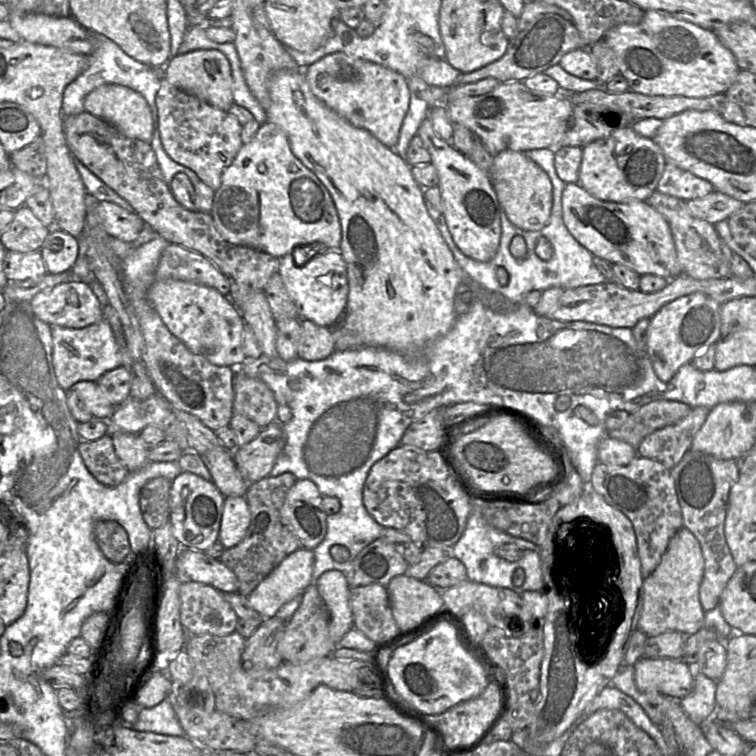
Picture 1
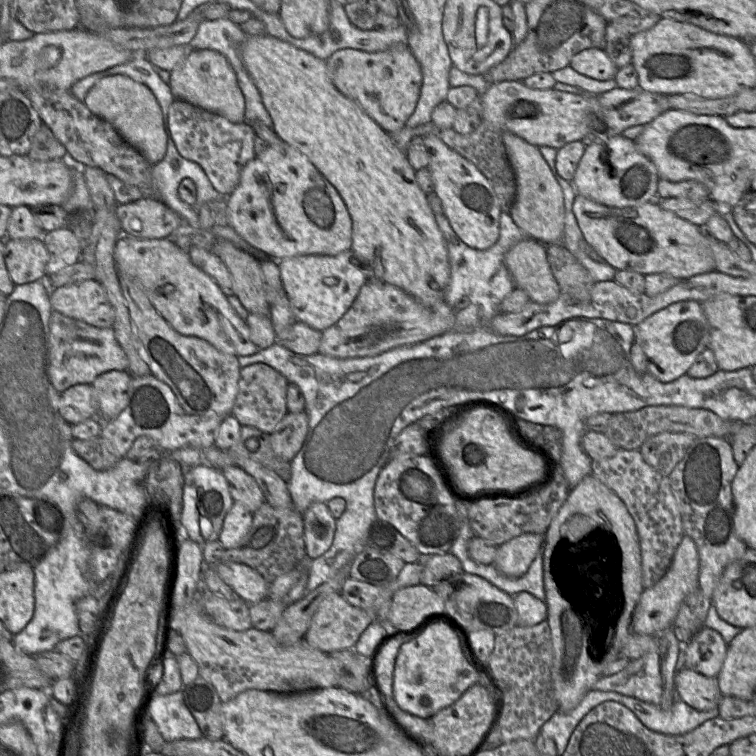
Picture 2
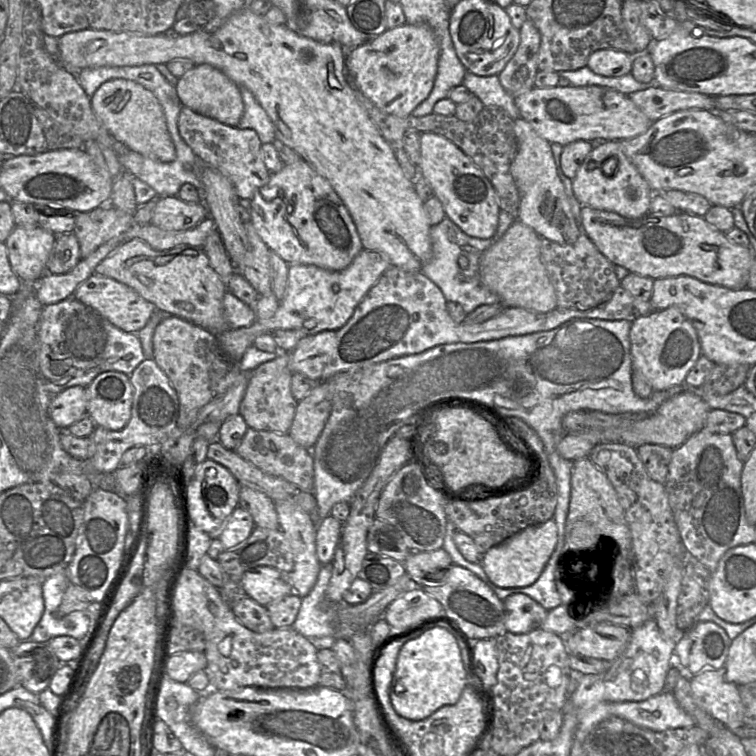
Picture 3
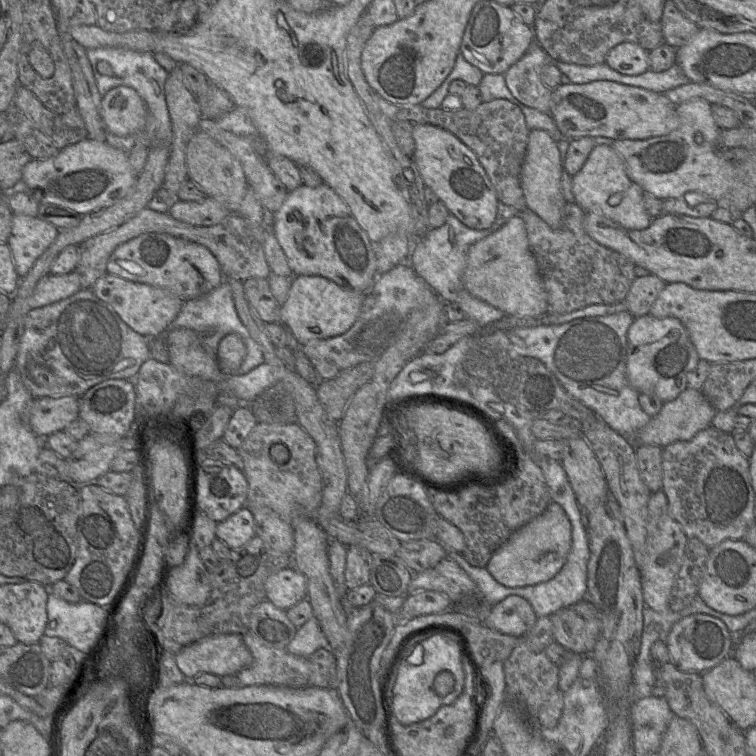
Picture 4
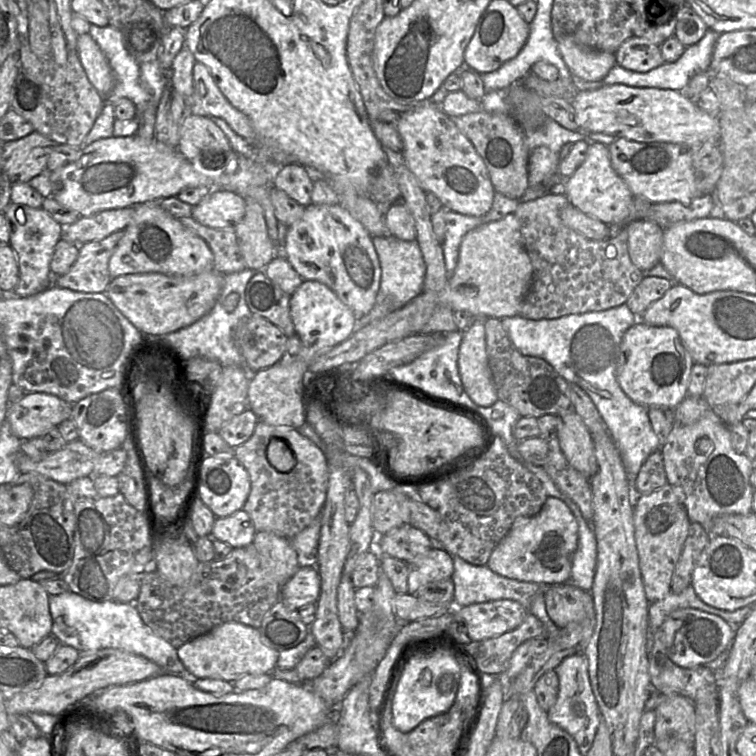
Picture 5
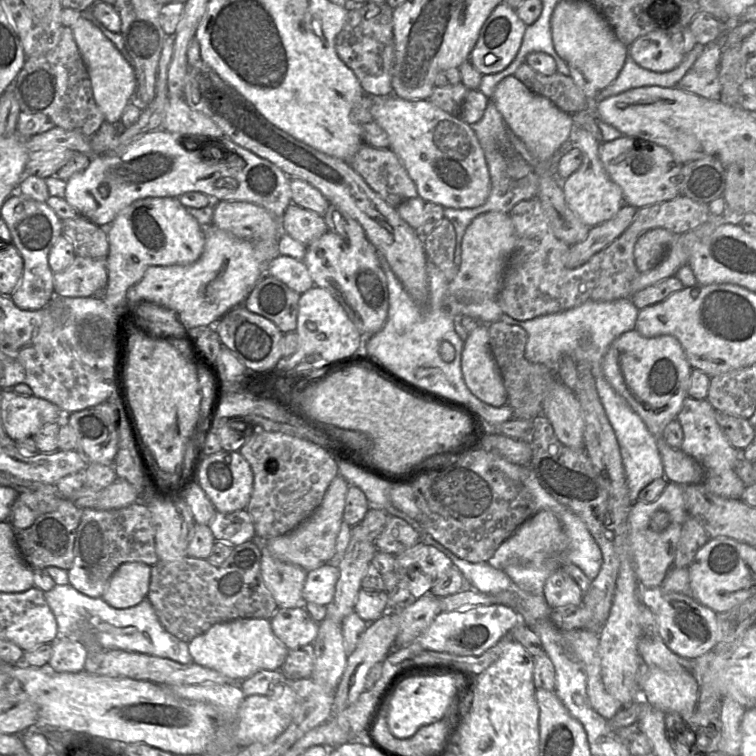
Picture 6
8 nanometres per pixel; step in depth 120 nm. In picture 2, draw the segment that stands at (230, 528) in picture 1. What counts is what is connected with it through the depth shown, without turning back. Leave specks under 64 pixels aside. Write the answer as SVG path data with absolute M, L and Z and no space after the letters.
M234 501L224 518L218 541L225 549L237 547L248 534L252 519L252 512L242 503Z

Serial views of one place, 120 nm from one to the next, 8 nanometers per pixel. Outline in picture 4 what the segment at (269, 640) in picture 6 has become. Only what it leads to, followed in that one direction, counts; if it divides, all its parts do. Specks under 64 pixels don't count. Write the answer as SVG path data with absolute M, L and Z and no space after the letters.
M218 634L184 646L175 654L178 668L186 679L201 673L236 675L253 663L253 656L240 634Z

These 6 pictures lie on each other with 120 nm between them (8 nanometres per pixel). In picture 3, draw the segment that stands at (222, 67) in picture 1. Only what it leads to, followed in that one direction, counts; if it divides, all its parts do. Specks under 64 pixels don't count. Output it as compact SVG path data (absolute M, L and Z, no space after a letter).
M210 64L195 65L178 78L175 90L182 106L225 125L236 127L243 115L244 103L240 87Z

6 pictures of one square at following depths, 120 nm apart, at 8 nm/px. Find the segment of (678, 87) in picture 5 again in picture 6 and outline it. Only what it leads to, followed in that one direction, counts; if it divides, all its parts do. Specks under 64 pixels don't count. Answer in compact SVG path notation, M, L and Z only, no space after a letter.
M697 44L685 55L682 62L668 72L653 72L639 66L627 54L625 63L616 79L595 96L597 104L602 100L627 90L643 86L675 87L679 80L692 68L704 45Z

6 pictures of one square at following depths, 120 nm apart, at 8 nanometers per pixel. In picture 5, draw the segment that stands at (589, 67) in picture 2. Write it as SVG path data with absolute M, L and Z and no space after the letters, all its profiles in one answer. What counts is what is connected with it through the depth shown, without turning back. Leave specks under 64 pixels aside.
M642 37L627 39L614 54L617 65L634 72L645 73L665 63L660 45Z

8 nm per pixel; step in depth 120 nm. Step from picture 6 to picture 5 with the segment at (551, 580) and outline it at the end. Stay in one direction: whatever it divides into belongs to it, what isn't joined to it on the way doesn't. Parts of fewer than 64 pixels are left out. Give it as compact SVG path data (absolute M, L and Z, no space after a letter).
M567 582L545 589L545 605L547 615L559 629L571 622L594 617L591 592Z

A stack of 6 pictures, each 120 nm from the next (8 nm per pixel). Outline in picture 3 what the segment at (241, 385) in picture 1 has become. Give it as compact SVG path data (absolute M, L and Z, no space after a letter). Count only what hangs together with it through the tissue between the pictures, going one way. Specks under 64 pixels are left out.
M280 352L278 357L273 360L264 362L253 369L251 372L244 372L248 374L248 383L243 399L239 405L239 414L244 418L248 428L254 430L263 430L275 432L278 434L288 433L288 430L293 422L295 409L298 402L291 393L291 376L293 373L287 368L288 352Z

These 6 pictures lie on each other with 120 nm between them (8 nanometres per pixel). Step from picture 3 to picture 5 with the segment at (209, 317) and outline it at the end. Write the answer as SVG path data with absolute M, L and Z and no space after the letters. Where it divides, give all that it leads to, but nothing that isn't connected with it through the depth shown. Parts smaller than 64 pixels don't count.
M138 203L129 207L134 209L132 219L124 229L124 235L108 263L111 279L120 275L146 272L158 272L171 276L192 276L213 268L213 255L206 242L186 228L179 218L163 209L158 203Z

